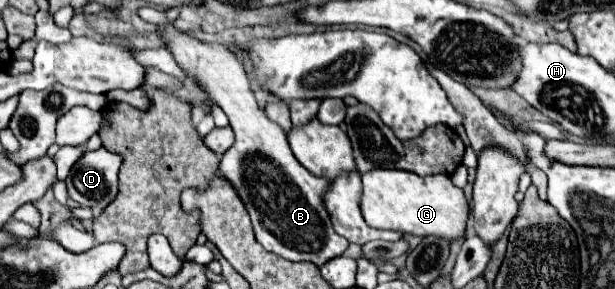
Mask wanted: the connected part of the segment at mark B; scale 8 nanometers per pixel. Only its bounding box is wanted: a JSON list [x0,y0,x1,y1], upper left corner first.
[159,25,347,267]

